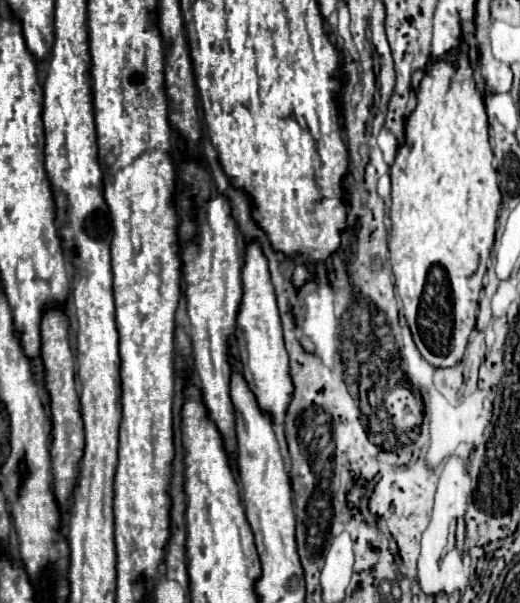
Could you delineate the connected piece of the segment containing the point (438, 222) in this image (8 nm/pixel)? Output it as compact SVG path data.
M461 45L459 49L451 51L451 61L439 61L431 65L431 71L423 75L419 89L417 89L417 107L415 111L407 117L407 139L405 145L397 151L395 163L391 165L391 183L393 183L393 191L391 191L391 233L389 233L389 261L393 265L393 275L397 279L397 293L401 297L403 303L403 315L409 323L409 329L413 333L415 343L419 345L419 351L423 355L423 359L427 359L433 367L453 367L453 349L459 349L459 361L463 357L463 351L467 347L469 335L475 329L475 313L477 313L477 301L479 301L479 291L483 289L483 275L487 271L487 261L495 243L495 229L497 229L497 215L499 215L499 207L501 207L501 193L499 193L499 183L497 183L497 171L493 167L493 151L491 145L487 141L487 113L485 113L485 103L483 103L483 95L475 89L473 83L473 69L469 67L467 61L467 47Z

